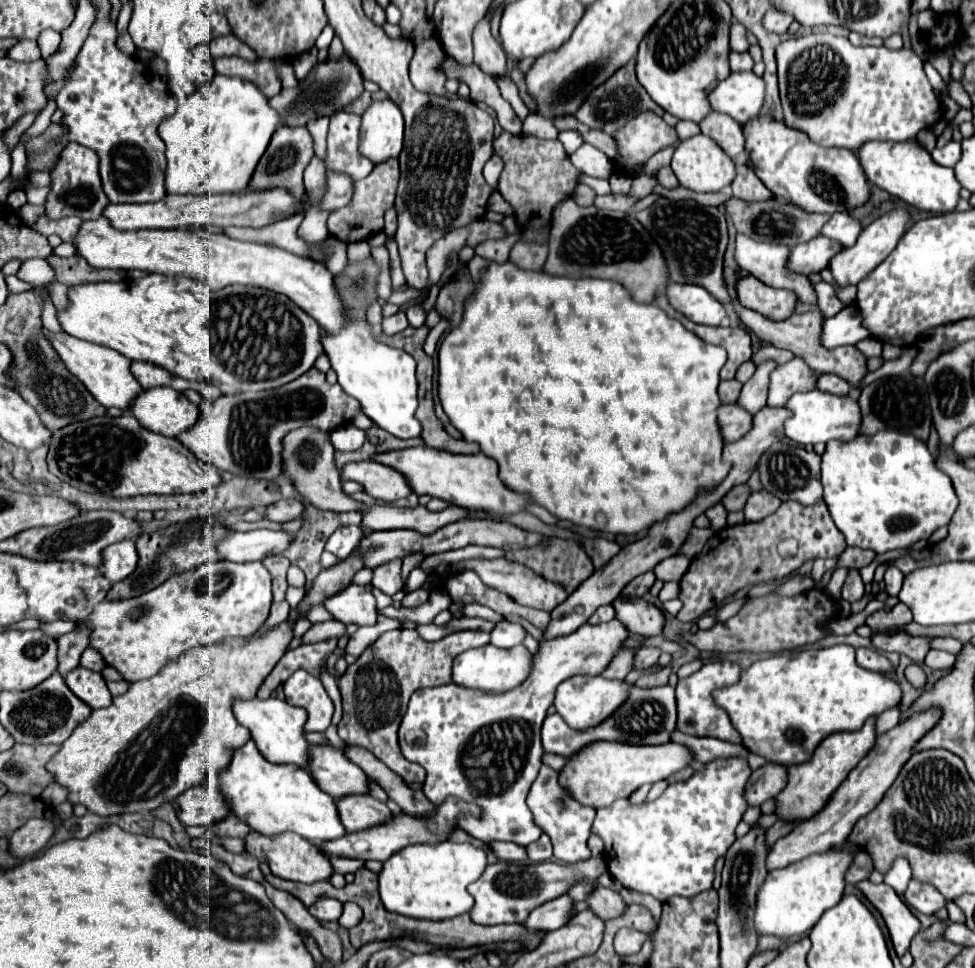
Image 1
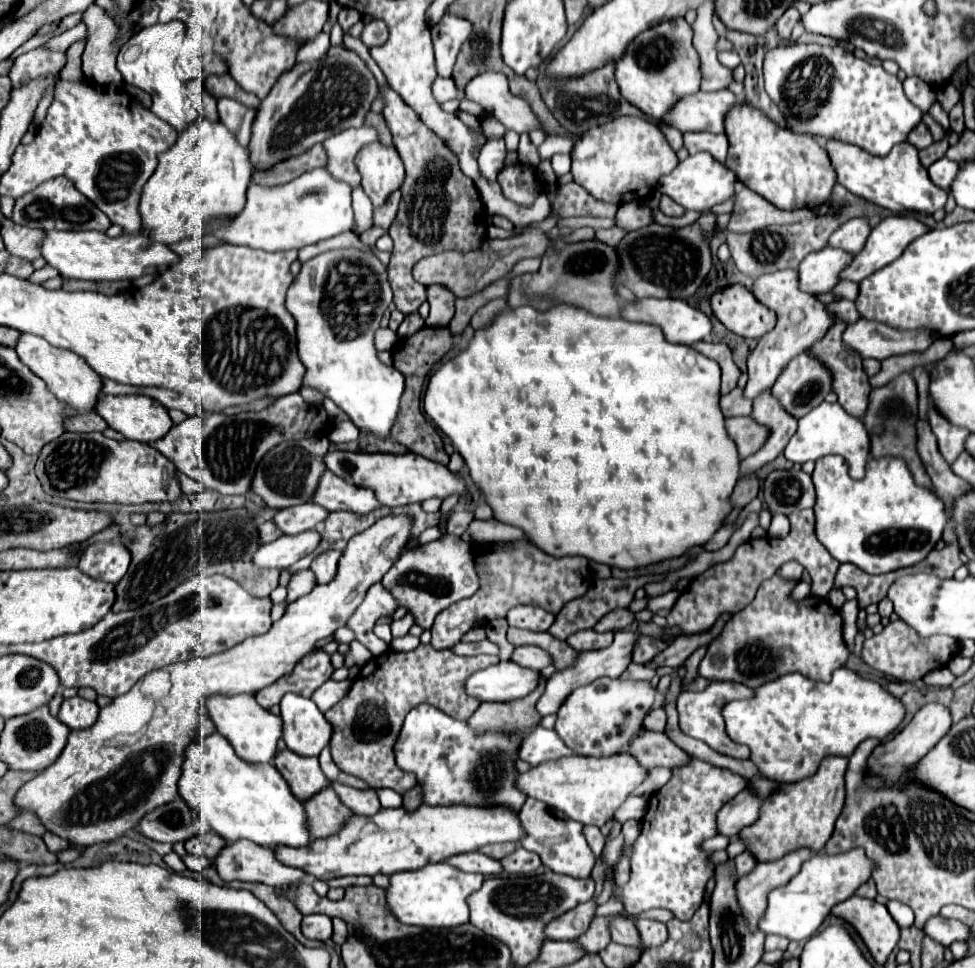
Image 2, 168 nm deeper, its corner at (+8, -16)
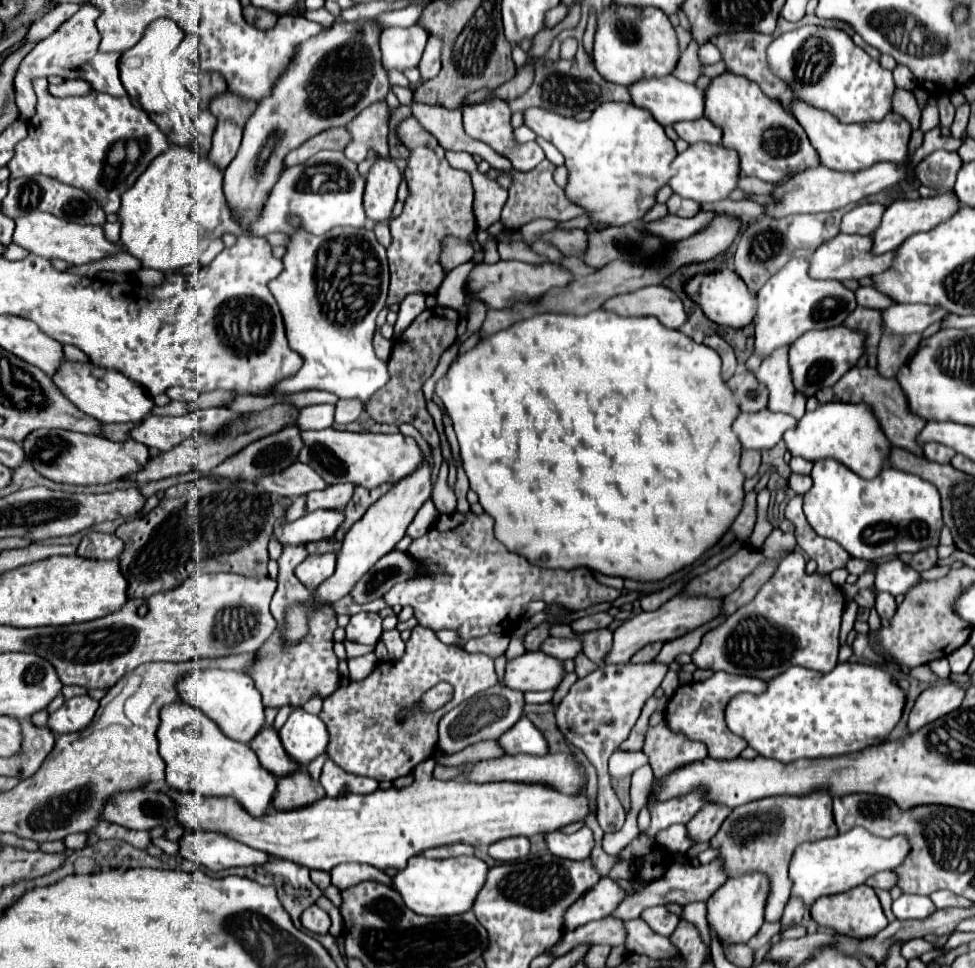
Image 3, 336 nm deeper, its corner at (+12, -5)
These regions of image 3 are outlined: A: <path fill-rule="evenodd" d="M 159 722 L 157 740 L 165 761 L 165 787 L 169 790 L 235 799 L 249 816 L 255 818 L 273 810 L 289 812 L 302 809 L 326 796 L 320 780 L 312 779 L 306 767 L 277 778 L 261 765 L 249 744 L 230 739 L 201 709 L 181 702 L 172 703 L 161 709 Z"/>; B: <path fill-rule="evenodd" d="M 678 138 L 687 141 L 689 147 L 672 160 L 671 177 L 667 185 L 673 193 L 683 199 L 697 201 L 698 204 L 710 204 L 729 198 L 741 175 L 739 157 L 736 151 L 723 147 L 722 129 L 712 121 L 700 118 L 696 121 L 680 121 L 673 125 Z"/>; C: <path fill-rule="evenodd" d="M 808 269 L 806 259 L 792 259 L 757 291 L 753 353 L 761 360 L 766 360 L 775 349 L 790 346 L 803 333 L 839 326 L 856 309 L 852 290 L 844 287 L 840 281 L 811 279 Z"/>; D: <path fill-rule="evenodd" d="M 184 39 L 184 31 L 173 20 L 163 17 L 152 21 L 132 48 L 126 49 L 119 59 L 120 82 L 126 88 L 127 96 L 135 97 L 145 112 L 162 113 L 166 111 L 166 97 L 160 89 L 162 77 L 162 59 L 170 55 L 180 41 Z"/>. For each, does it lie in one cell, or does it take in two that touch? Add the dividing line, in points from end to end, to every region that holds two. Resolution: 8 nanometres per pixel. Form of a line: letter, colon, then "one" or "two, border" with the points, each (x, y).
A: two, border (277, 778), (277, 787), (274, 798), (271, 801), (271, 806), (274, 809)
B: two, border (689, 144), (698, 141), (720, 144)
C: one
D: one

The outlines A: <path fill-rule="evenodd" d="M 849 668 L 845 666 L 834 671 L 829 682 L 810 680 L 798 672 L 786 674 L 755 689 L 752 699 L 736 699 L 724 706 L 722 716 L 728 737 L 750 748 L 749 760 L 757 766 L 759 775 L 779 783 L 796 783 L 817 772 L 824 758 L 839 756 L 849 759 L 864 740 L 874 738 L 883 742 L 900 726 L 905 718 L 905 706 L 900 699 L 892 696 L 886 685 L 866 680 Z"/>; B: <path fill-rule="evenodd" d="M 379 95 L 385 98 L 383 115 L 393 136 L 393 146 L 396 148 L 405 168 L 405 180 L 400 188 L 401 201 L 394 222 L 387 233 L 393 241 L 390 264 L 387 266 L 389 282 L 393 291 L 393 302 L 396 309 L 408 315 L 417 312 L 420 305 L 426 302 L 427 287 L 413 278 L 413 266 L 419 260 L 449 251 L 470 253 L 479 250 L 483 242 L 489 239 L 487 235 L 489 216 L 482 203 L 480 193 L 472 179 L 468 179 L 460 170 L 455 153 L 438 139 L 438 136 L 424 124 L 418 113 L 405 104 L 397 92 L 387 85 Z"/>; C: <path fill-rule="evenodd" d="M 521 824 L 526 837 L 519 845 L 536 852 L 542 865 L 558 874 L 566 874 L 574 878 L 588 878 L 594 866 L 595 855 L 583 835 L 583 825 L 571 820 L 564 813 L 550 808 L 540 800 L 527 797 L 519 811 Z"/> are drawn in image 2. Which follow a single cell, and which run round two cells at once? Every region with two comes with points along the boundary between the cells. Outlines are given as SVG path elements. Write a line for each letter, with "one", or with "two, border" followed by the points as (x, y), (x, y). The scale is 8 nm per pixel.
A: one
B: one
C: one

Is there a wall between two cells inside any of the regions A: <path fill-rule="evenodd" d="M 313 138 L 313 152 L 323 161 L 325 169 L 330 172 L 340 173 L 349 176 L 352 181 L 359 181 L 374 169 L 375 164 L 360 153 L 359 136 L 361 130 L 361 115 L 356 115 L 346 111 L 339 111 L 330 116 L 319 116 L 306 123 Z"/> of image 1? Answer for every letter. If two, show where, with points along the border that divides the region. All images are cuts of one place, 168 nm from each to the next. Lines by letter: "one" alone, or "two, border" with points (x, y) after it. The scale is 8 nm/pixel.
A: two, border (331, 117), (326, 132), (325, 156), (322, 160)

